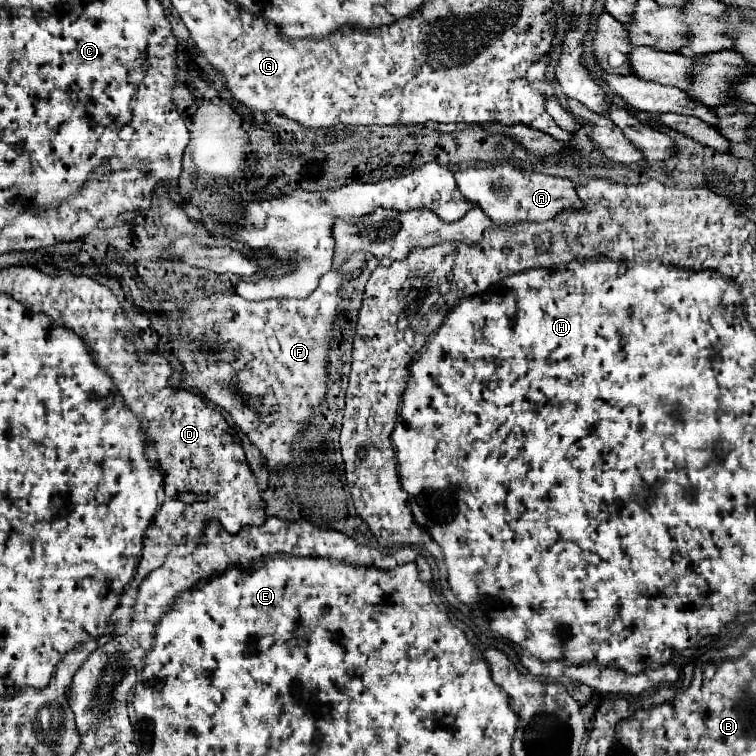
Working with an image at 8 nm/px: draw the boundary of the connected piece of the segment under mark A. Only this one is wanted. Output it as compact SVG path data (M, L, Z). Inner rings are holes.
M495 165L485 169L457 169L455 181L461 195L479 205L495 225L515 223L515 221L549 221L563 207L583 207L575 193L575 185L569 179L543 175L517 165Z

